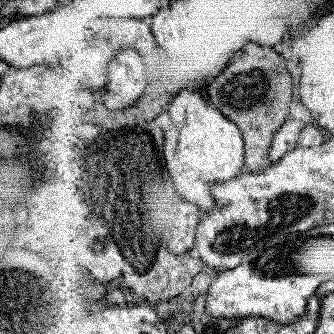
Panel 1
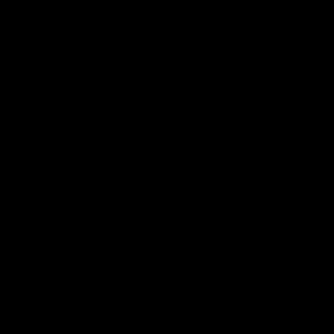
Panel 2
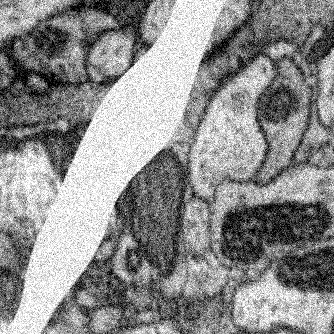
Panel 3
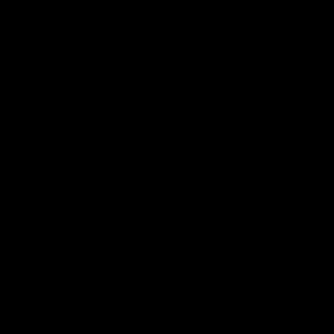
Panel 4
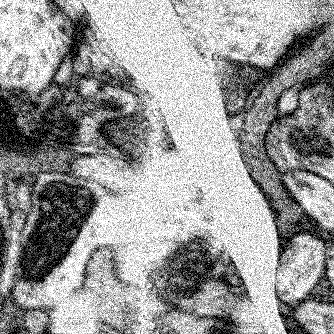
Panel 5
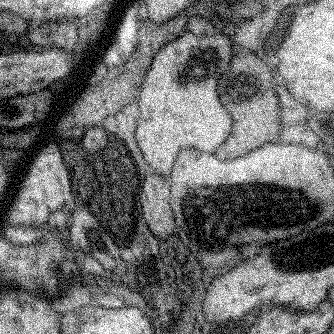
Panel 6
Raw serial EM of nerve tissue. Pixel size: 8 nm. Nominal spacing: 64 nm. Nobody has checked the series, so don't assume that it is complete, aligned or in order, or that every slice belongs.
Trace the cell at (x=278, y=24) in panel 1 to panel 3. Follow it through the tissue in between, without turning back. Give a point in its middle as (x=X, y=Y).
(x=280, y=50)

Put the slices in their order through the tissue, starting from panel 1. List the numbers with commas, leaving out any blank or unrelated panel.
1, 3, 6, 5

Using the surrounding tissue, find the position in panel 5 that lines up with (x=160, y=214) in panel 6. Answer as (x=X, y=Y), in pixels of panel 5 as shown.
(x=92, y=169)

